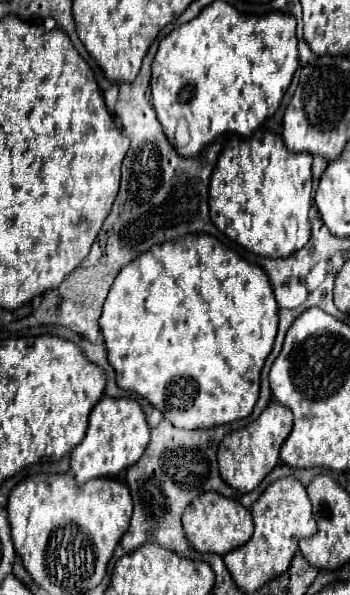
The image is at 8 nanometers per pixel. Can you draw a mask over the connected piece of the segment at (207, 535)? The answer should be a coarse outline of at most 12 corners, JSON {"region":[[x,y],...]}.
{"region":[[218,492],[194,498],[182,526],[220,556],[252,536],[250,510]]}

